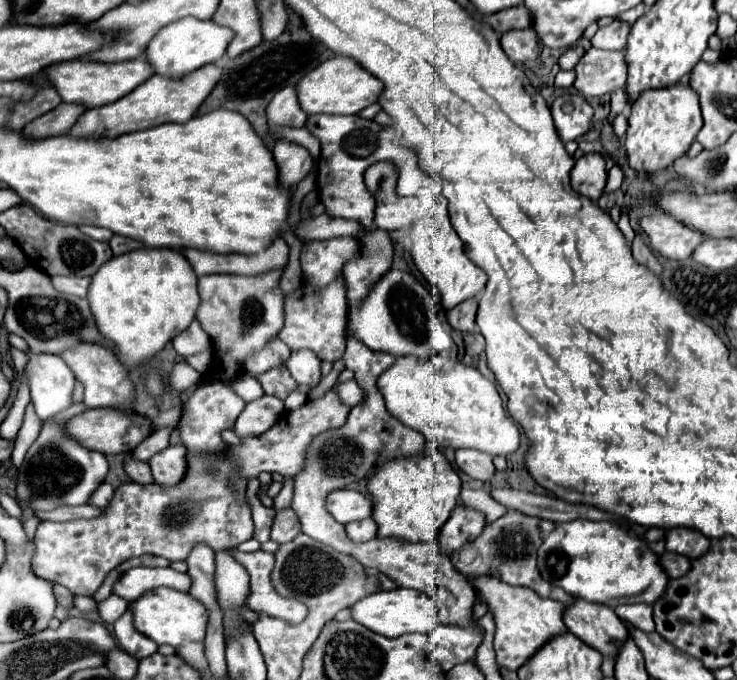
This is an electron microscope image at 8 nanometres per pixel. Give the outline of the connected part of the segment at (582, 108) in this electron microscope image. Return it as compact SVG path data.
M563 92L553 100L551 114L559 138L563 142L569 142L569 140L577 140L591 128L593 108L581 94Z

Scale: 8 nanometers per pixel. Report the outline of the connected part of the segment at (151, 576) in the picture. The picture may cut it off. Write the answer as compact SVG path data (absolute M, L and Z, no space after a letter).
M131 568L115 582L113 592L125 598L127 602L135 602L143 594L159 586L167 586L179 592L189 592L191 576L177 572L173 568Z

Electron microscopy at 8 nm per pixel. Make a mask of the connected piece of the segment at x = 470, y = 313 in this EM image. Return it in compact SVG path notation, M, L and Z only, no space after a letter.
M477 296L463 300L459 306L453 306L447 312L447 318L455 330L475 332L477 330L477 322L475 322L475 318L477 318Z

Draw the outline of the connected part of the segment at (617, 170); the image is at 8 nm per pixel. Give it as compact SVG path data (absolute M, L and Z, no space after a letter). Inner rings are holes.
M615 164L615 168L609 172L609 180L607 180L607 188L609 190L615 190L619 188L623 182L623 168L619 164Z

